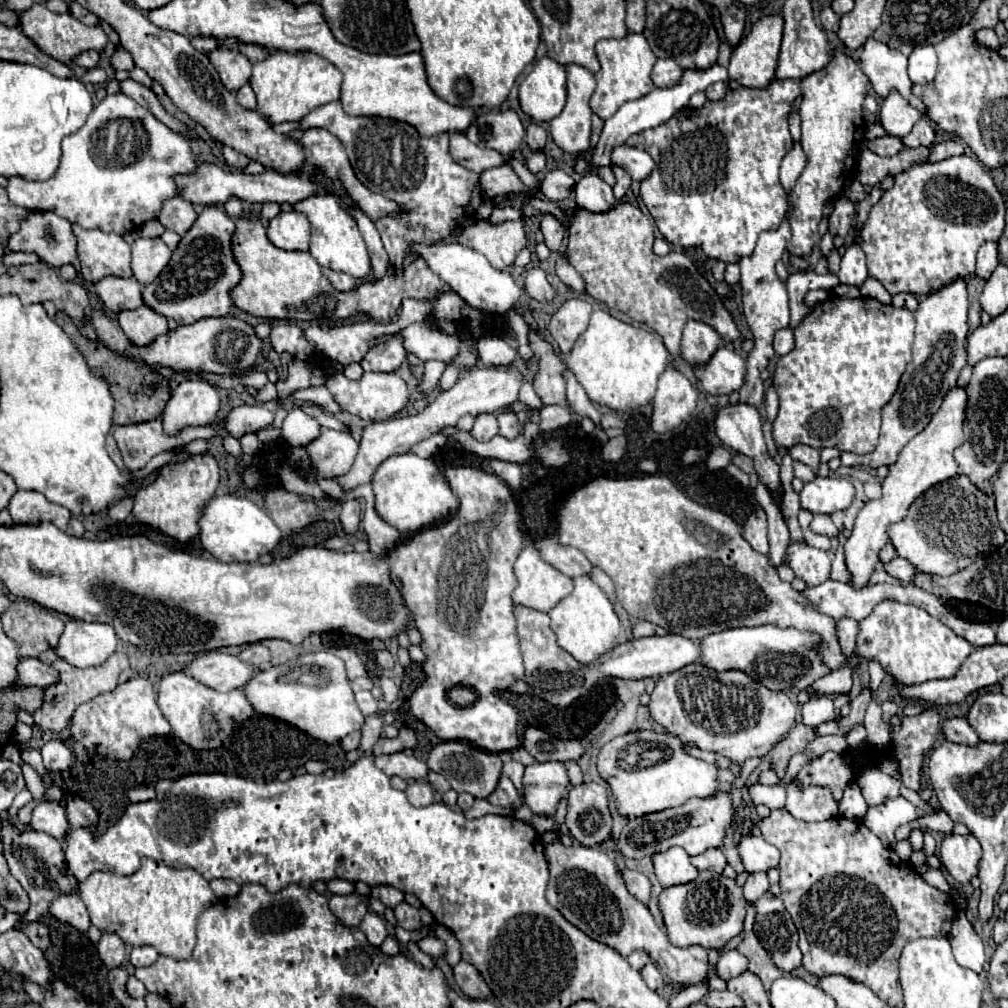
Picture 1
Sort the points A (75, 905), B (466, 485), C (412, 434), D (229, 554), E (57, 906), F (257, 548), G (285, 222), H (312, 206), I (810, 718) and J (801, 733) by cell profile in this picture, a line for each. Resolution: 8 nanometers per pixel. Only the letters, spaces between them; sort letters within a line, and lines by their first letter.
A E
B
C
D F
G
H
I
J

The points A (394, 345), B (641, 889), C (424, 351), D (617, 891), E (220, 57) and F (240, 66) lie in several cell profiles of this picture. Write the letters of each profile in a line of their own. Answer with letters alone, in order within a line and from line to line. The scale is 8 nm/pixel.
A
B
C
D
E F

